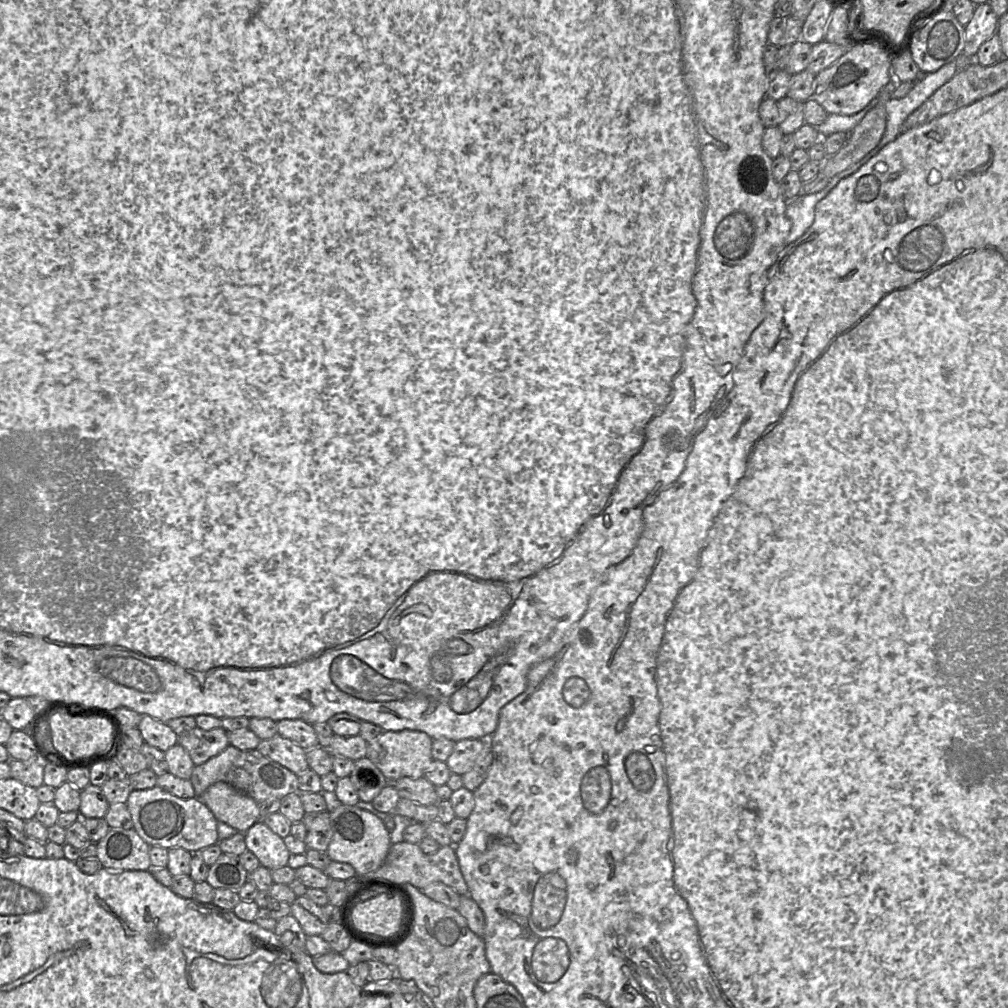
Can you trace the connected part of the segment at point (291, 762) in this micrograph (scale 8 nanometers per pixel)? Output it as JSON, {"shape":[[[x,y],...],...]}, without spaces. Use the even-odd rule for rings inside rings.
{"shape":[[[278,733],[269,739],[261,740],[257,749],[262,755],[281,764],[297,776],[309,769],[306,750]]]}

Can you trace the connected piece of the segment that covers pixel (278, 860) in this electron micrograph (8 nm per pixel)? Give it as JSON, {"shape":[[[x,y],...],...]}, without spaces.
{"shape":[[[263,821],[256,822],[245,833],[246,848],[269,870],[288,865],[291,853],[283,838],[273,832]]]}

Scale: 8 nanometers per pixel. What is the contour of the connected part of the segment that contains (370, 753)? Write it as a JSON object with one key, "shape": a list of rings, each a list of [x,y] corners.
{"shape":[[[382,731],[378,737],[367,742],[366,756],[381,770],[388,783],[403,777],[418,779],[424,777],[434,761],[432,742],[433,739],[422,731]]]}

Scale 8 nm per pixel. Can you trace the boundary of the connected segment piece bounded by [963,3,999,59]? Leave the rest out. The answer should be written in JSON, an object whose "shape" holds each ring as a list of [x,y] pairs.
{"shape":[[[989,3],[976,5],[972,19],[964,26],[964,55],[975,59],[980,46],[997,34],[998,19]]]}

